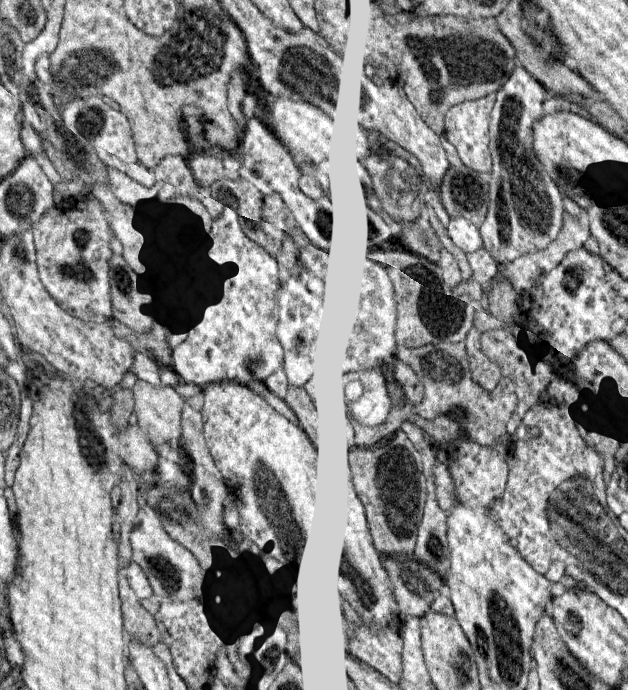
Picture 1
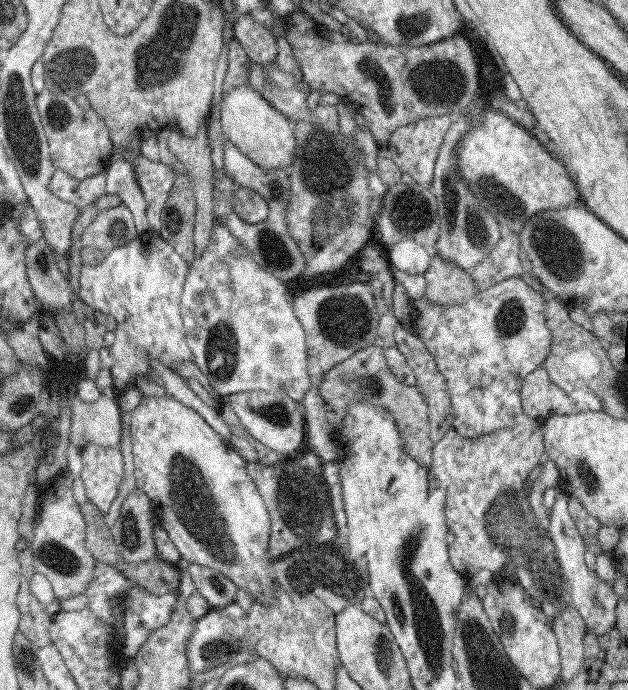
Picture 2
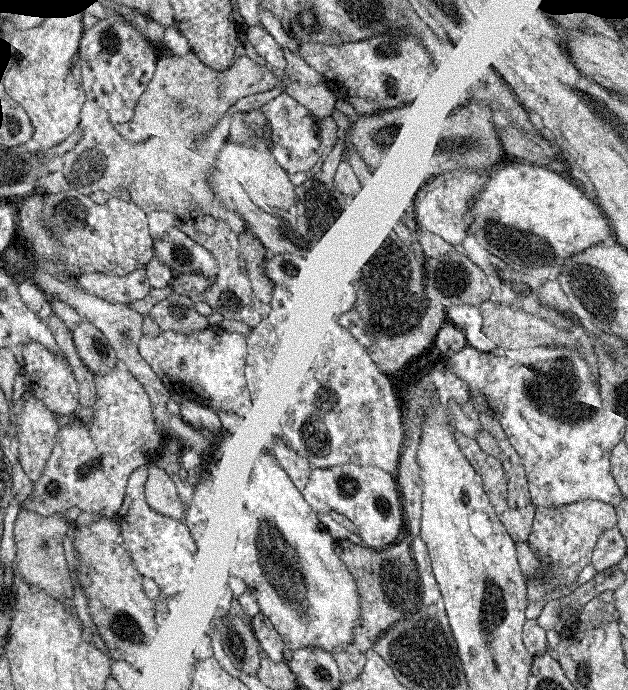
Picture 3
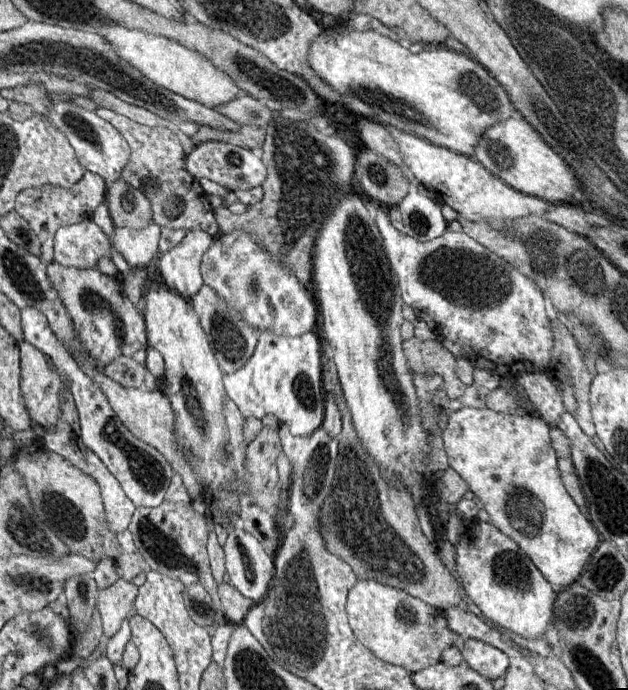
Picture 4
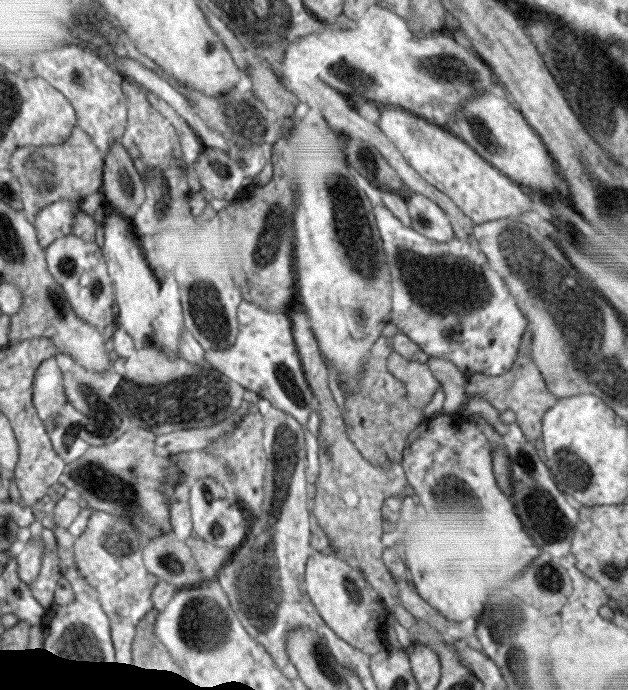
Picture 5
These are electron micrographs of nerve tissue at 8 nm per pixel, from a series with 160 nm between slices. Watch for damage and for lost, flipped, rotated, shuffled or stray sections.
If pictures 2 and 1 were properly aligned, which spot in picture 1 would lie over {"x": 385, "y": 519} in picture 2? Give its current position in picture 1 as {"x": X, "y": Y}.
{"x": 470, "y": 502}

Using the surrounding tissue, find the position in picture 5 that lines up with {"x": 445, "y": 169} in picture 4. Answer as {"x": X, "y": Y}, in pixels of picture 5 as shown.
{"x": 451, "y": 164}

